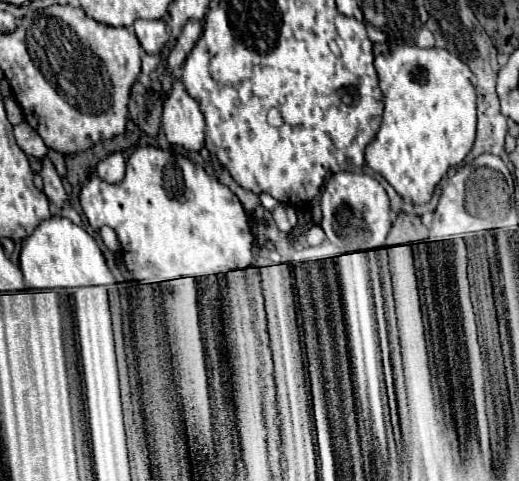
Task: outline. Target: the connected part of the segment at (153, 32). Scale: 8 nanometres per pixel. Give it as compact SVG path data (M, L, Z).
M138 19L134 23L134 29L142 49L150 55L158 55L164 49L166 41L170 39L170 27L162 19L156 19L156 21Z

